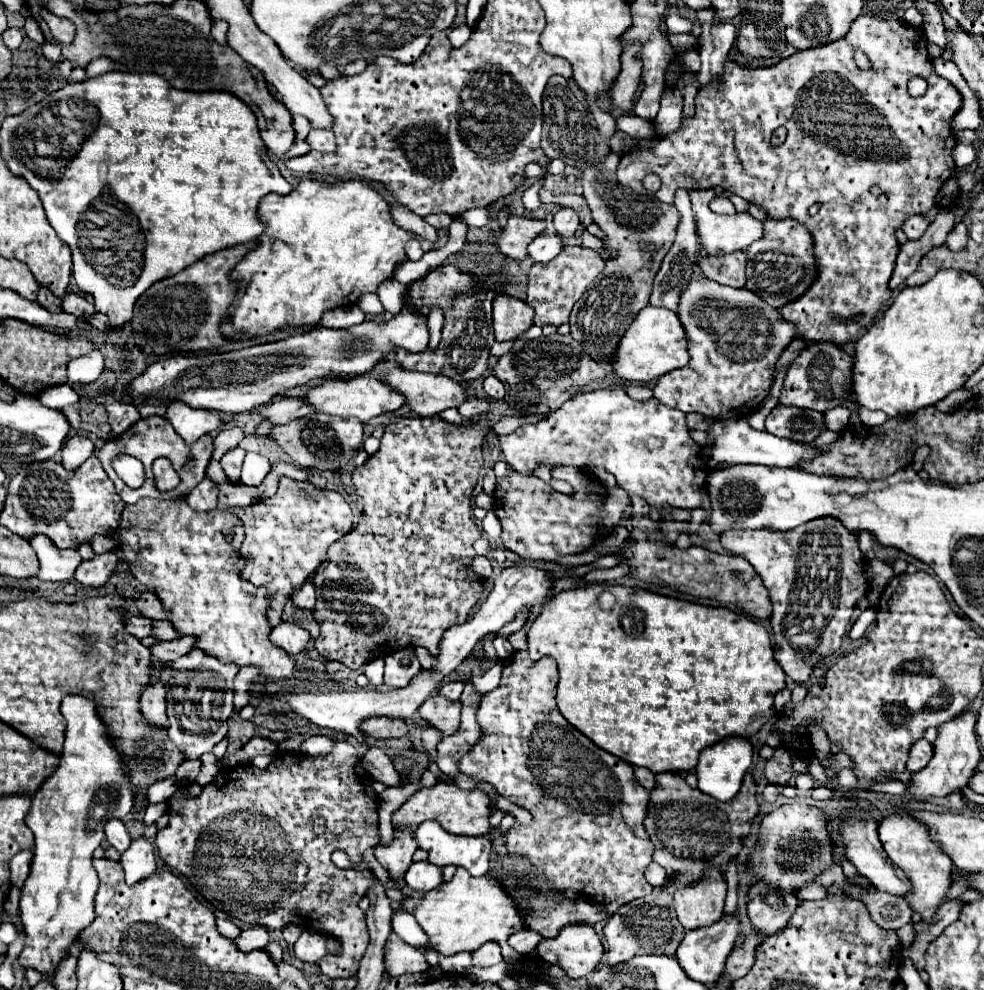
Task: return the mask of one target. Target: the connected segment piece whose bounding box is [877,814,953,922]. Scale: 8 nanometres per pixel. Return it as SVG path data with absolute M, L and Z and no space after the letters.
M891 814L883 818L877 826L877 834L891 862L897 864L913 882L913 892L907 896L907 902L915 912L921 912L923 922L929 922L935 916L935 910L939 908L943 896L951 888L951 858L939 848L937 842L931 840L927 824L915 820L909 814Z

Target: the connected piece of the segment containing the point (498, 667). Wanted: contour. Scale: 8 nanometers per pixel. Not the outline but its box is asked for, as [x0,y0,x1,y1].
[473,662,503,694]

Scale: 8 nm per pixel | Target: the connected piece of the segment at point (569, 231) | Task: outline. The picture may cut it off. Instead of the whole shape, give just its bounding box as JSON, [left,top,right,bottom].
[553,208,581,238]

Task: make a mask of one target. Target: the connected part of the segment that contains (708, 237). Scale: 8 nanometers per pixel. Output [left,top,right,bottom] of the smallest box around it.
[691,189,763,254]

